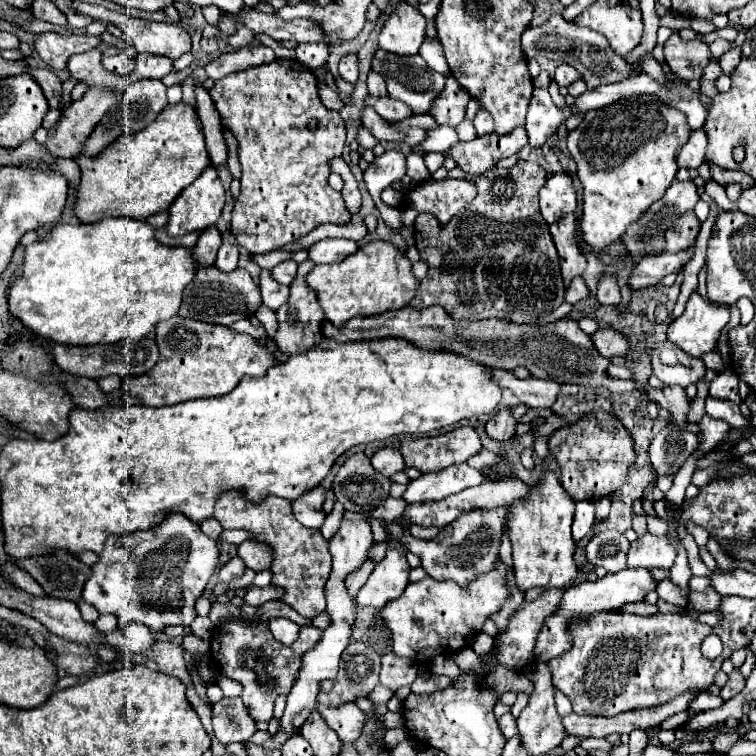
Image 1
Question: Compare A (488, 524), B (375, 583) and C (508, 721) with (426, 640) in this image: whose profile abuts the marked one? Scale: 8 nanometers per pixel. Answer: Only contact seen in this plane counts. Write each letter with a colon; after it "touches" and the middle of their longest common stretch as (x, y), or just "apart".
A: touches (459, 585)
B: touches (396, 597)
C: apart

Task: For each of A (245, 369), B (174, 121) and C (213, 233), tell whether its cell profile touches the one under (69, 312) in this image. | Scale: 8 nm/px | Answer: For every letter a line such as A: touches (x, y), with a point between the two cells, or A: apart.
A: touches (163, 320)
B: touches (114, 216)
C: touches (192, 256)

